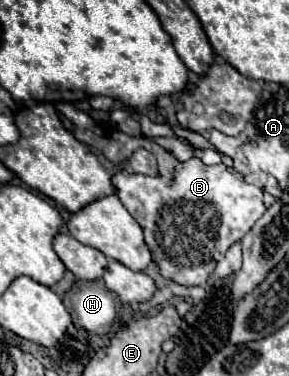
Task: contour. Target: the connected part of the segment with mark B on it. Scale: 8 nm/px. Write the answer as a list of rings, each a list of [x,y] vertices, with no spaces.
[[[57,103],[55,107],[77,125],[75,137],[79,141],[103,151],[103,155],[113,163],[125,161],[139,147],[149,149],[157,157],[159,177],[129,175],[121,171],[113,177],[113,185],[125,209],[143,227],[145,243],[149,245],[153,261],[159,265],[163,277],[185,287],[205,285],[207,277],[215,269],[215,263],[219,263],[227,249],[235,241],[241,241],[243,235],[265,213],[263,191],[245,183],[241,177],[235,177],[223,163],[207,167],[199,157],[179,163],[157,143],[129,137],[119,129],[101,129],[87,113],[77,111],[71,103]]]

